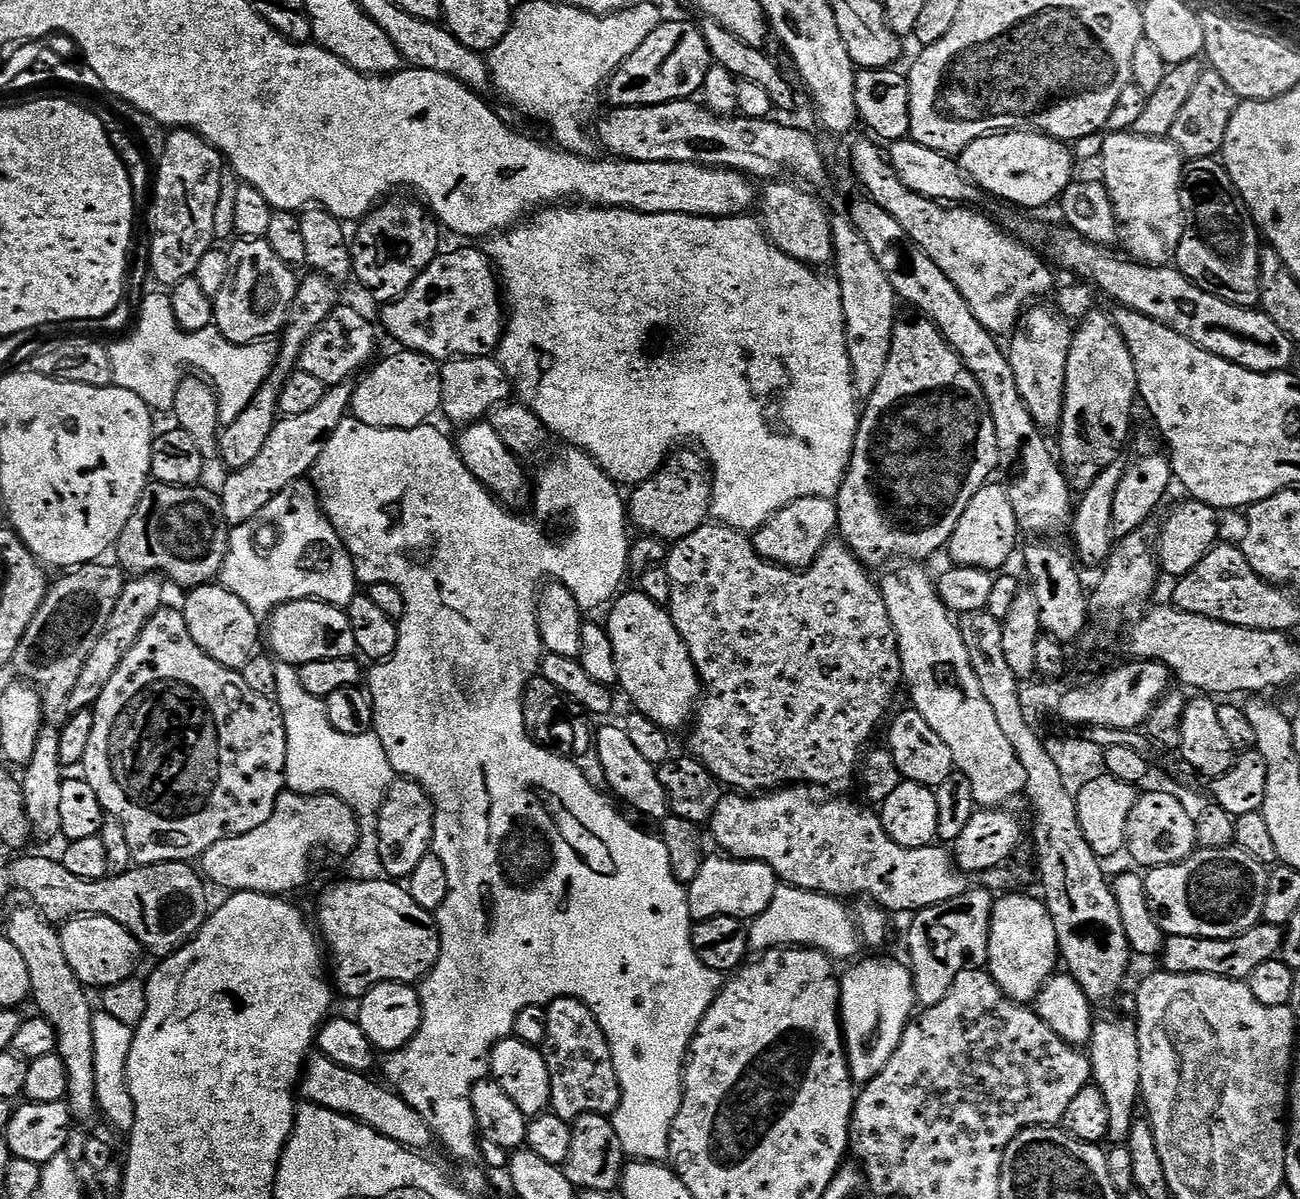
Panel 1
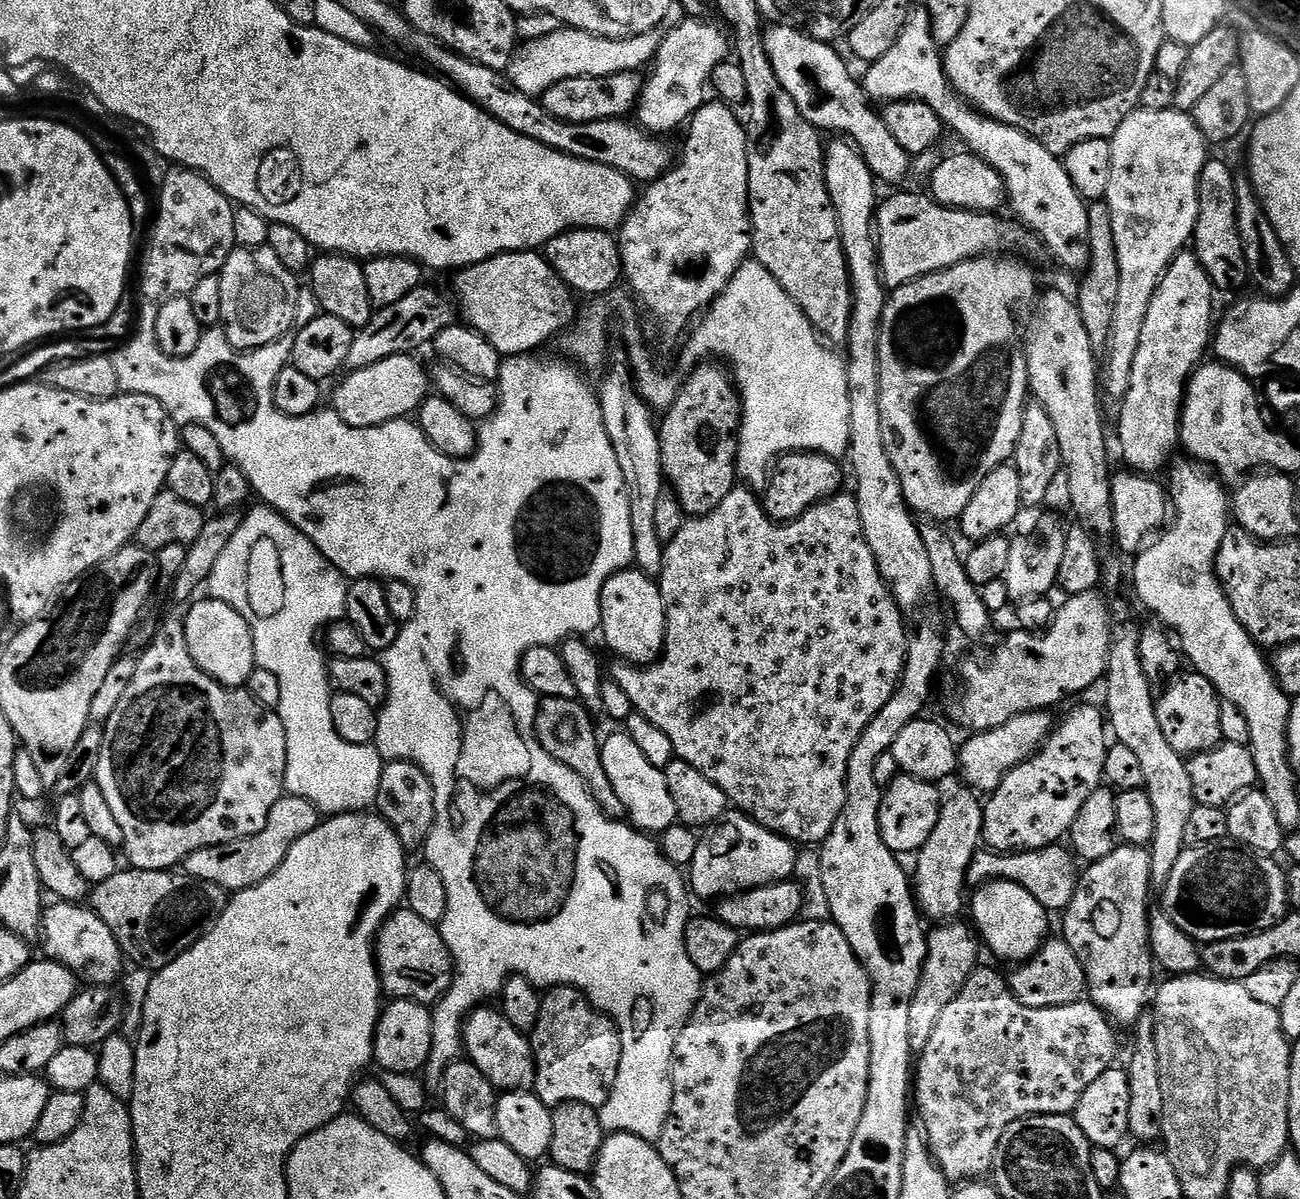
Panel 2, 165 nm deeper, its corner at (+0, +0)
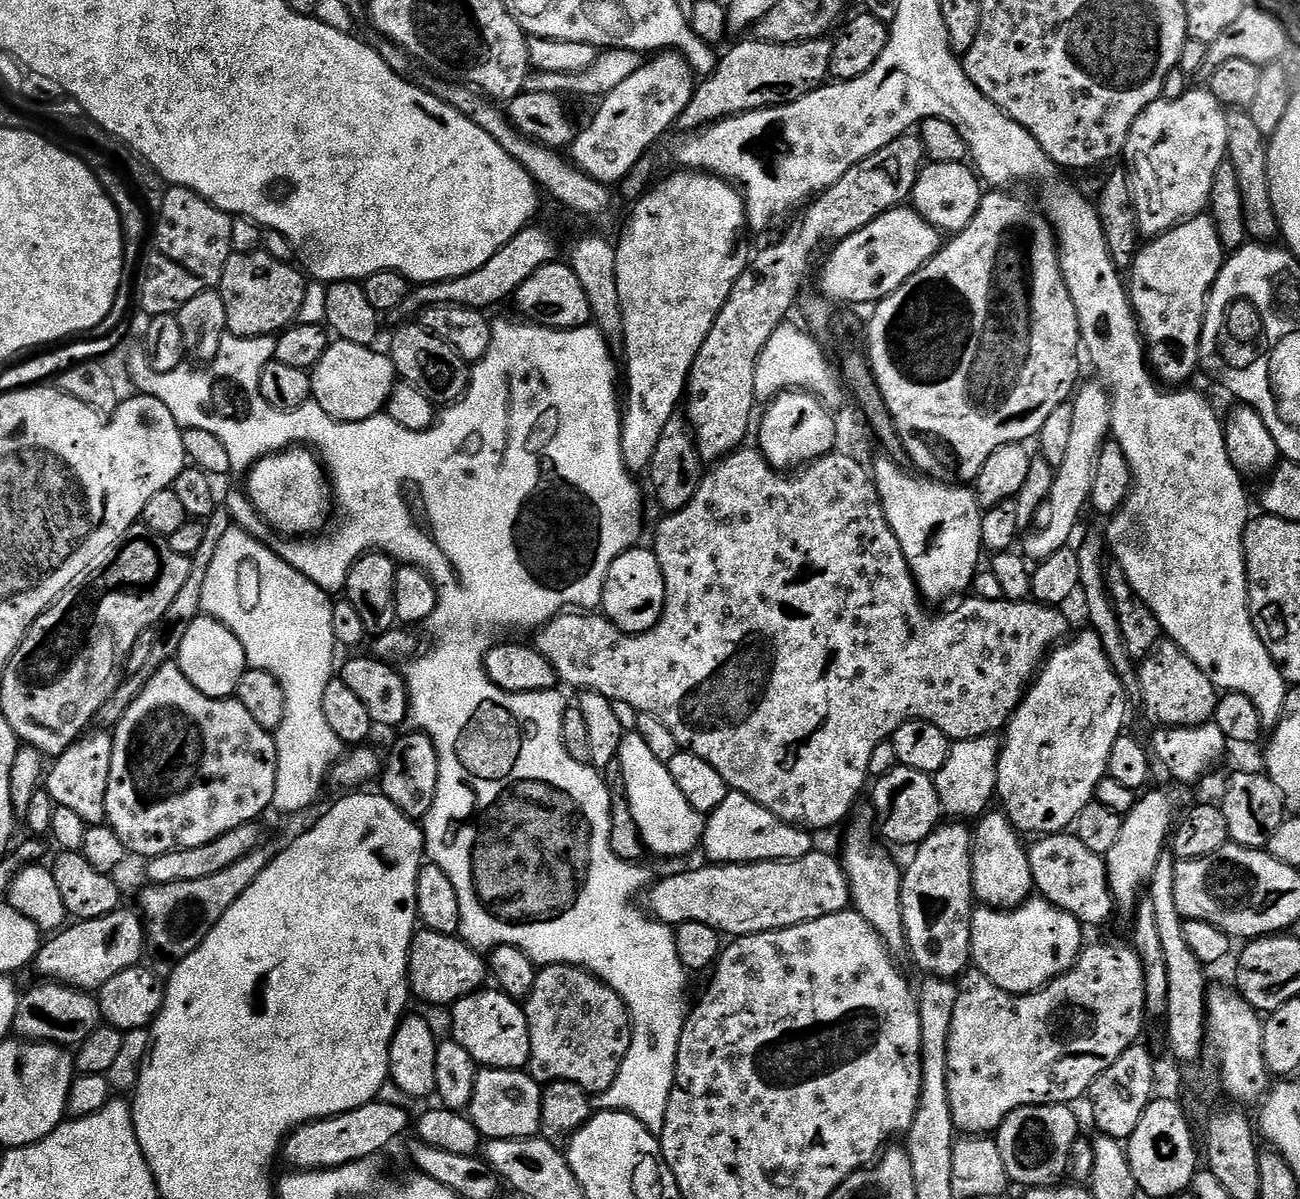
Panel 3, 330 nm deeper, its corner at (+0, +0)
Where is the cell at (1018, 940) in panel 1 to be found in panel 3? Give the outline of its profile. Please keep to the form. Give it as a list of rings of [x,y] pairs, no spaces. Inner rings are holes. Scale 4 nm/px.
[[[985,811],[984,815],[975,821],[972,828],[972,891],[975,899],[981,905],[997,910],[1011,910],[1027,902],[1034,892],[1032,871],[1028,861],[1028,848],[1025,845],[1020,845],[1021,837],[1003,811],[992,811]]]

